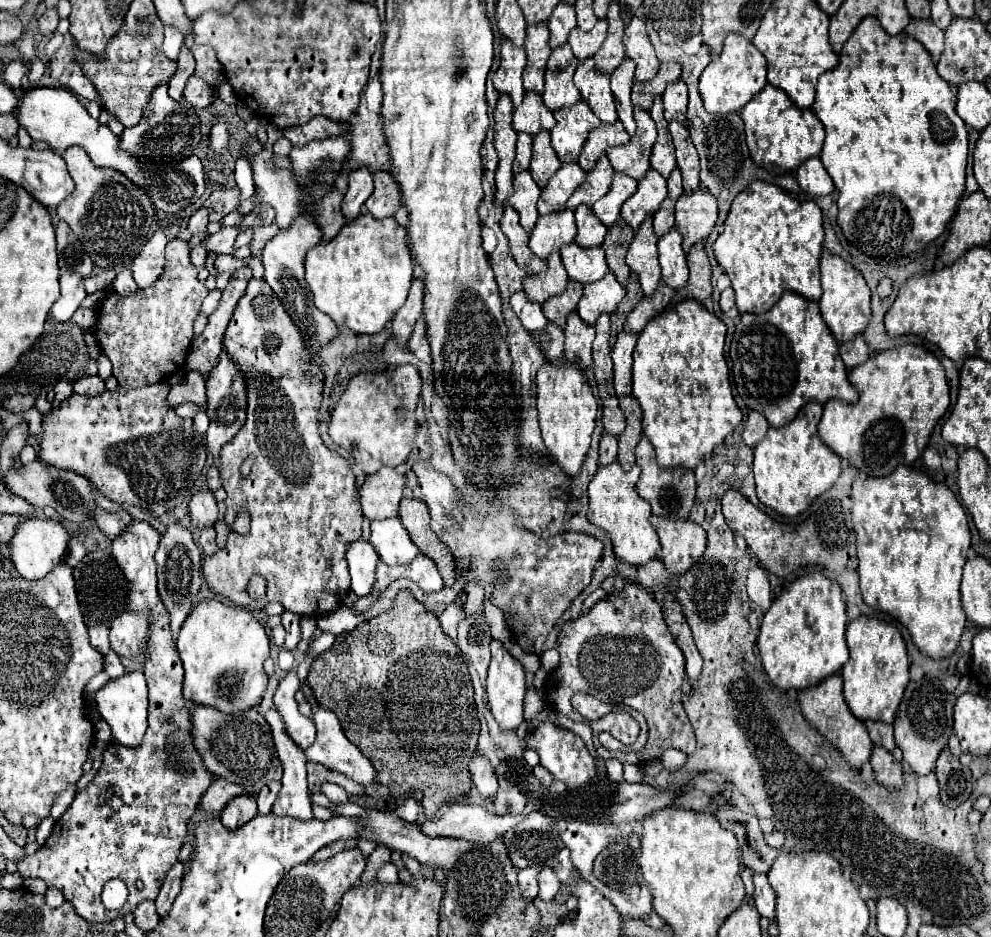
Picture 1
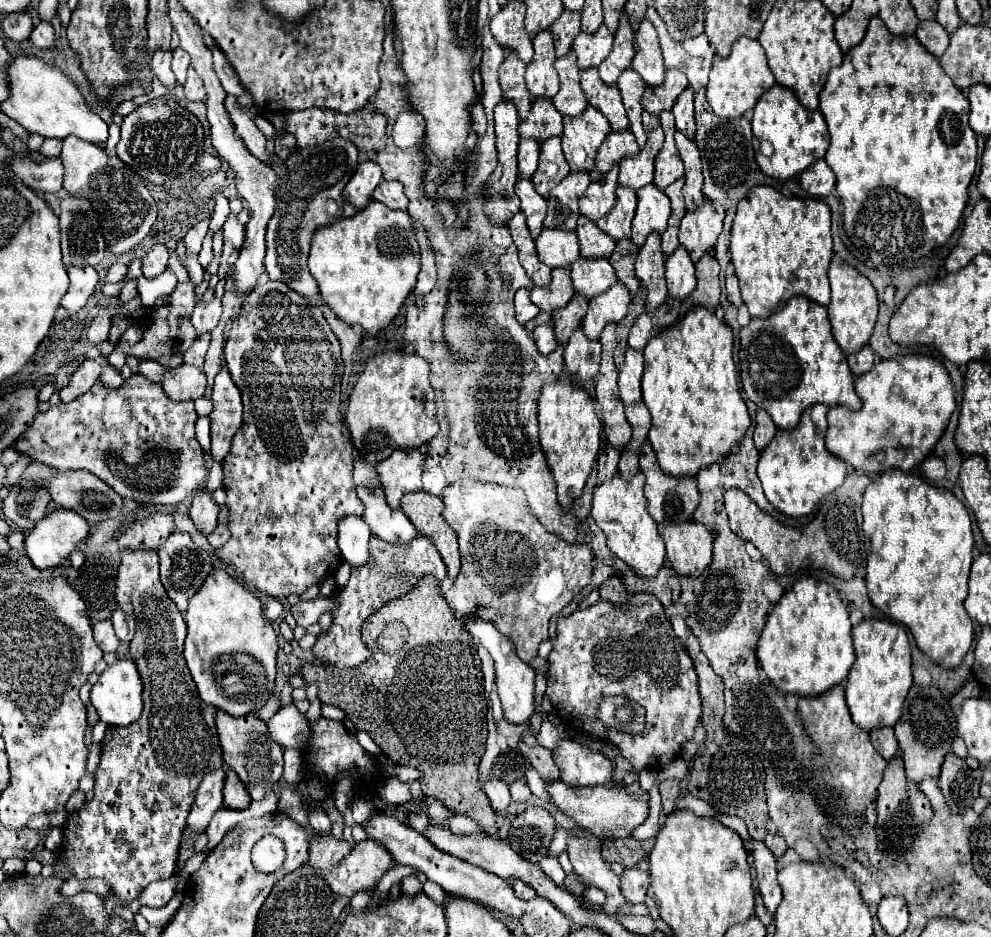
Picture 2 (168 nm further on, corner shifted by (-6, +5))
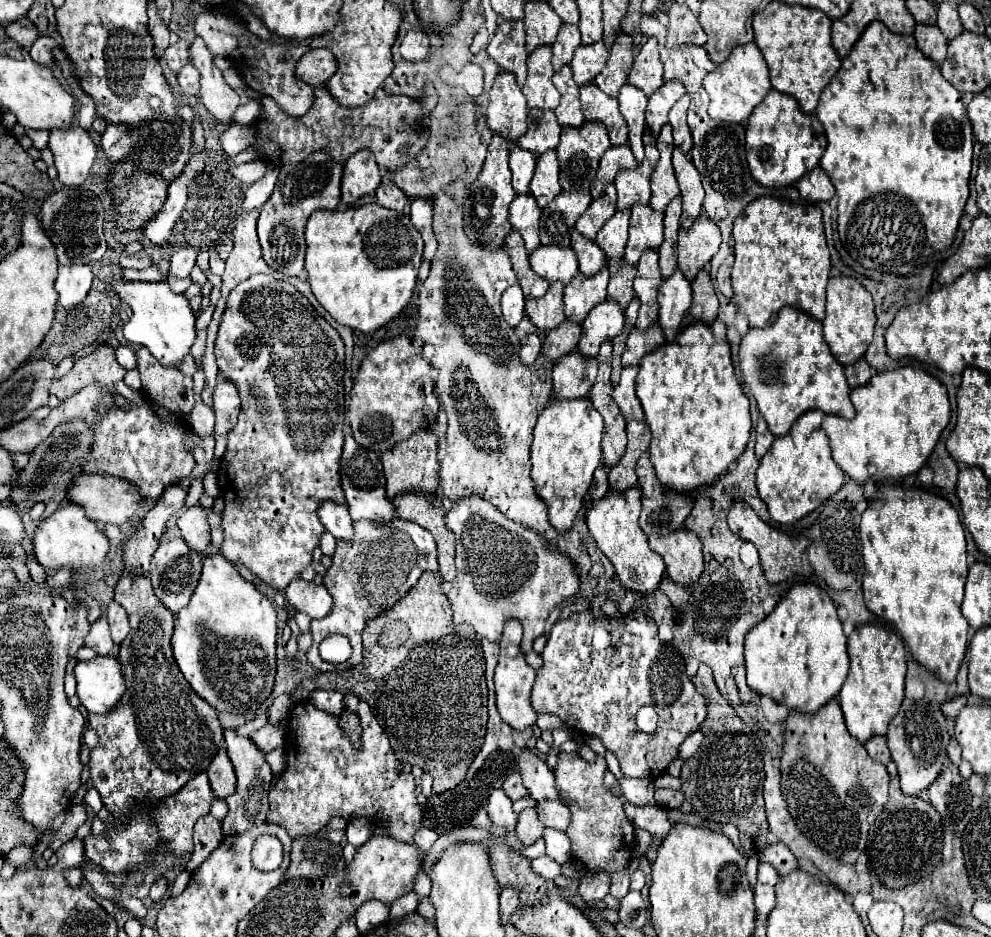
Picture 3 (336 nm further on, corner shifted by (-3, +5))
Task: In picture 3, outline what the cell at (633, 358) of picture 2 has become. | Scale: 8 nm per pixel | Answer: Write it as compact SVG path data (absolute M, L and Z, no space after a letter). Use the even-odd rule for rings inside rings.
M625 367L621 373L621 381L613 391L613 399L627 421L629 419L645 421L641 401L635 395L635 377L637 377L637 367Z

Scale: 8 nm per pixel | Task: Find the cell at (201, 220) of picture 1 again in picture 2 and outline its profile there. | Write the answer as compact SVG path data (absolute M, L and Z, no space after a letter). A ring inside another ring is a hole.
M210 217L202 219L198 225L190 227L190 231L186 233L184 243L186 243L186 249L188 249L190 253L200 253L202 241L204 241L204 237L206 237L206 233L208 233L208 225L210 225Z

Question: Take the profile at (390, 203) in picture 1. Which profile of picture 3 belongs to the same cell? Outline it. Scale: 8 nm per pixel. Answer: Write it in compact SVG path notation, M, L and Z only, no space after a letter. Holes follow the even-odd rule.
M379 185L377 187L377 203L387 207L387 209L395 209L395 211L403 211L405 205L409 203L409 197L399 189L399 187L385 187L385 185Z

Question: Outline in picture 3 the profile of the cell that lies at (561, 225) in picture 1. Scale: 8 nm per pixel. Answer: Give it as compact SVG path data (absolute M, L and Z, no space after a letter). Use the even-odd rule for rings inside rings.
M541 245L537 251L531 253L531 269L549 283L561 281L563 285L569 283L579 273L577 257L573 249L559 249L559 247L545 247Z

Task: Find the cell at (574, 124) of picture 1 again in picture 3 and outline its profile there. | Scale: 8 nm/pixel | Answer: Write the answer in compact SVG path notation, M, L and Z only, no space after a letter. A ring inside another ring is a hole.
M585 123L579 129L565 127L561 131L561 141L557 145L557 159L559 159L559 183L563 191L573 191L573 189L589 189L593 185L595 173L599 169L599 159L601 155L611 147L609 135L601 123Z

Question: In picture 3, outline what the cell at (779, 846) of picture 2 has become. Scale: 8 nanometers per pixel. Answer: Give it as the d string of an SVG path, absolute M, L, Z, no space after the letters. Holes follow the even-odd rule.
M773 843L773 845L765 847L763 851L759 851L757 855L759 855L759 861L771 863L779 875L787 875L799 867L795 855L783 843Z

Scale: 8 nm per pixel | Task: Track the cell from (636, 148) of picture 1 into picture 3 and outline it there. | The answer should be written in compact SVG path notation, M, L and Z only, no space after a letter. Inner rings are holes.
M645 131L643 135L643 145L645 145L645 159L639 167L621 171L615 179L617 187L617 209L625 211L631 209L637 203L649 205L651 197L651 173L655 171L655 165L659 161L659 151L657 151L657 139L651 135L651 131Z

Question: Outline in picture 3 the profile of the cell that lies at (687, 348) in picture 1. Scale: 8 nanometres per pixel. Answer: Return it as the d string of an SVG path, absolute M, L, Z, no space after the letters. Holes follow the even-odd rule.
M705 323L689 325L675 337L673 343L661 345L653 351L653 355L645 355L637 375L637 397L643 403L645 419L653 433L649 459L655 467L655 475L661 485L677 493L689 493L697 487L711 485L747 447L751 431L749 399L735 375L729 343L715 341Z

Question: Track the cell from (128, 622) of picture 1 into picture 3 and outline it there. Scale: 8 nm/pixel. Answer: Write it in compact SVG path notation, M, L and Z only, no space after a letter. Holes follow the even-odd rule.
M111 601L109 607L107 607L107 619L109 619L109 627L111 627L111 637L113 637L113 643L119 645L127 633L129 633L129 619L127 619L127 613L125 609Z

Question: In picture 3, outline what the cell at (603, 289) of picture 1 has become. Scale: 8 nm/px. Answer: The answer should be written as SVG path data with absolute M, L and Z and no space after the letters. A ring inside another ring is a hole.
M603 301L599 303L585 321L581 323L581 339L577 351L583 357L597 357L601 343L607 339L613 339L621 333L623 329L623 311L617 307L613 301Z

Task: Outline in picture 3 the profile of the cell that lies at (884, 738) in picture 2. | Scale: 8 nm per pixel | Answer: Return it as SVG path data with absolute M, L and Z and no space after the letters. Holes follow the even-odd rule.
M871 737L867 743L865 743L867 751L869 751L869 757L877 763L889 763L889 749L887 749L887 743L885 743L885 737Z

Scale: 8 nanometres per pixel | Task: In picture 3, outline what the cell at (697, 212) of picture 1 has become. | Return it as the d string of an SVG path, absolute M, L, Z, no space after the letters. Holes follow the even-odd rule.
M705 213L697 217L689 231L679 231L679 269L685 275L685 279L693 281L695 275L709 265L713 255L719 251L719 245L719 227Z

